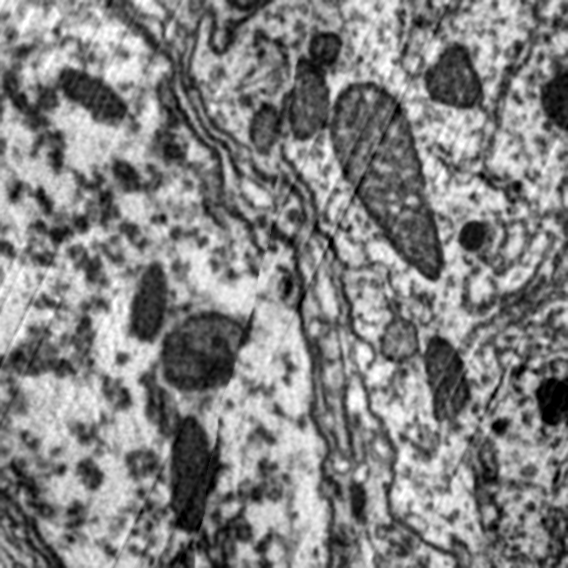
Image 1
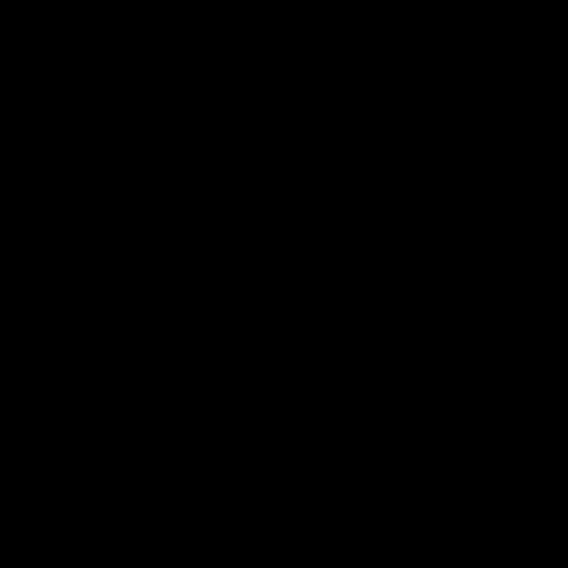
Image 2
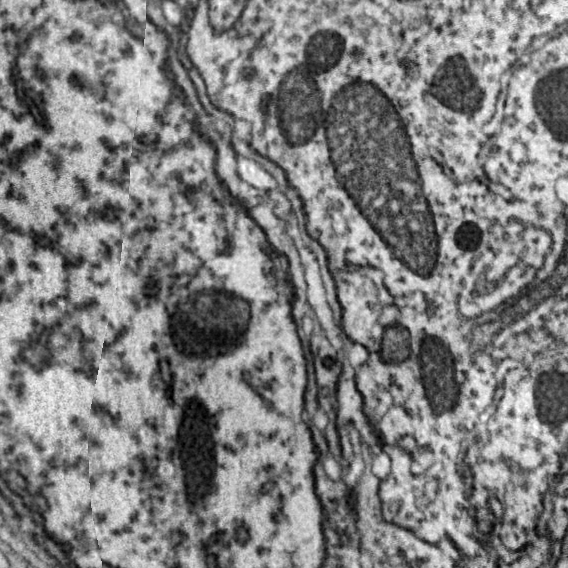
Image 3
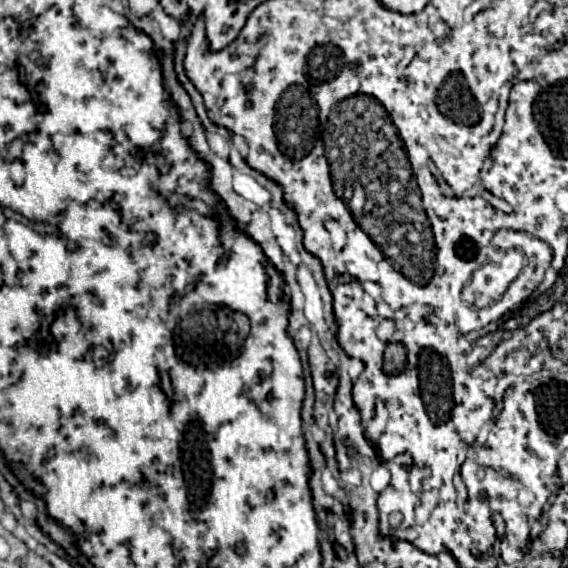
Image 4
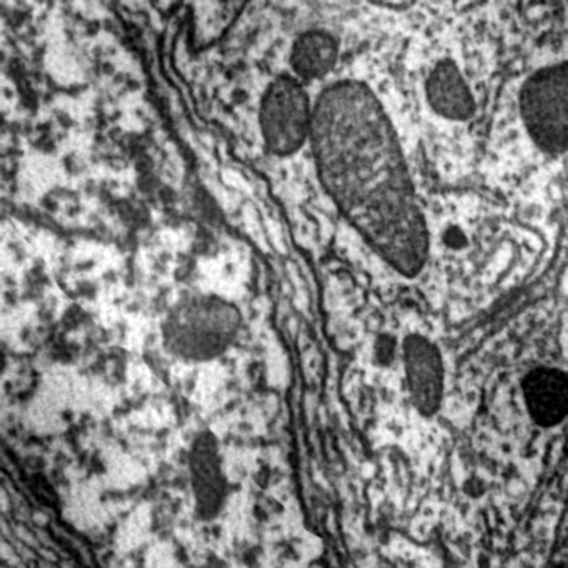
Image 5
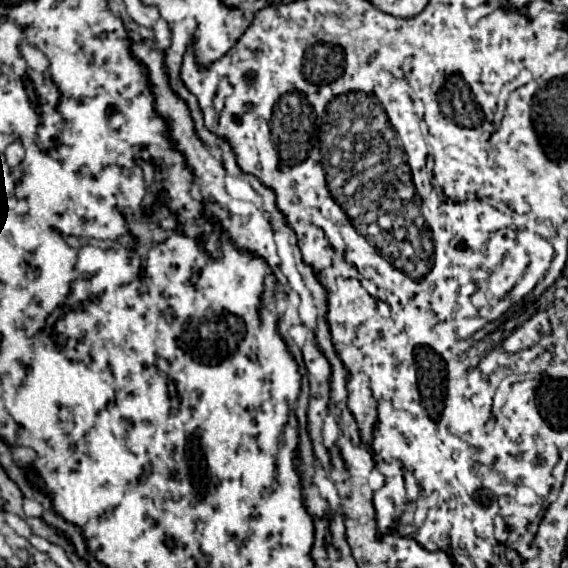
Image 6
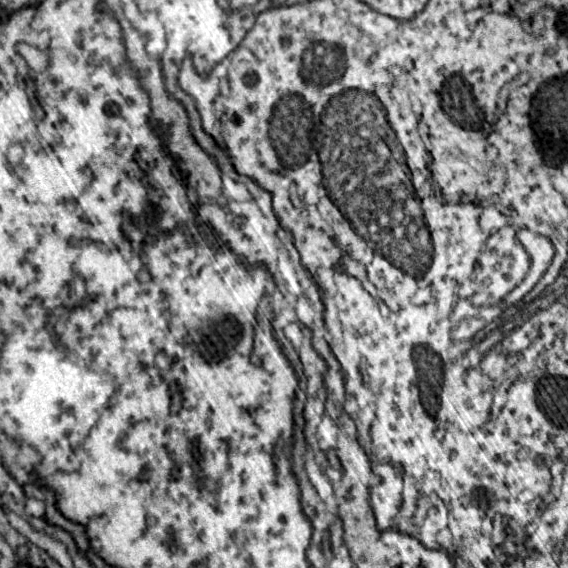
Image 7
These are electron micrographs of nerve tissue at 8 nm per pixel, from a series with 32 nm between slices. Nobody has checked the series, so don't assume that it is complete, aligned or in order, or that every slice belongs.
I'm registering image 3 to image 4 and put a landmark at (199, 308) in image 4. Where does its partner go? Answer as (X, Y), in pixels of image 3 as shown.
(199, 295)

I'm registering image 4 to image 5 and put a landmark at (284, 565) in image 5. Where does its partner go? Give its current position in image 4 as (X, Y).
(274, 556)

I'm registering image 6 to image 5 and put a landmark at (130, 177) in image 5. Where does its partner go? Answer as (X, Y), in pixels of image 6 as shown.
(140, 186)

